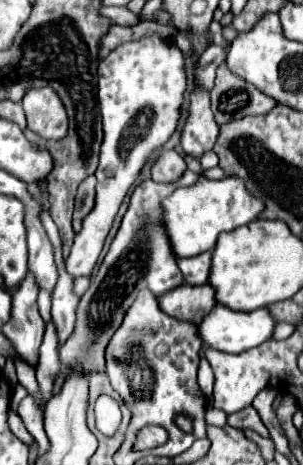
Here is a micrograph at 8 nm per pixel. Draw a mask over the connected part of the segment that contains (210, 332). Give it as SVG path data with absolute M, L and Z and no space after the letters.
M216 305L202 321L196 325L198 337L204 347L212 347L216 351L224 353L242 353L244 349L252 349L254 345L260 345L262 341L272 339L274 331L274 319L270 317L268 309L256 309L250 313L234 313L232 309L226 309L224 305Z

